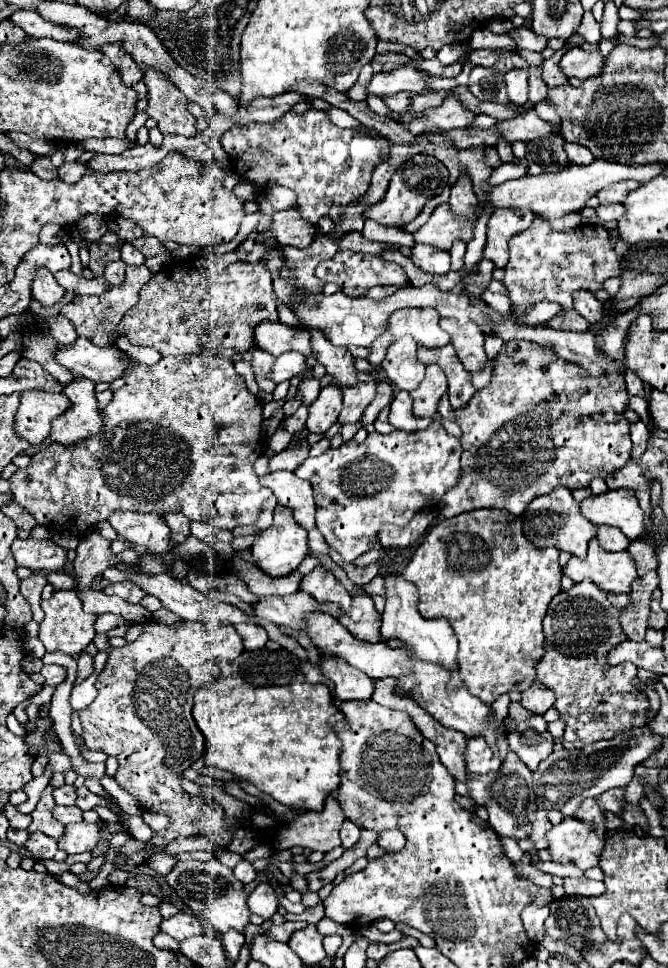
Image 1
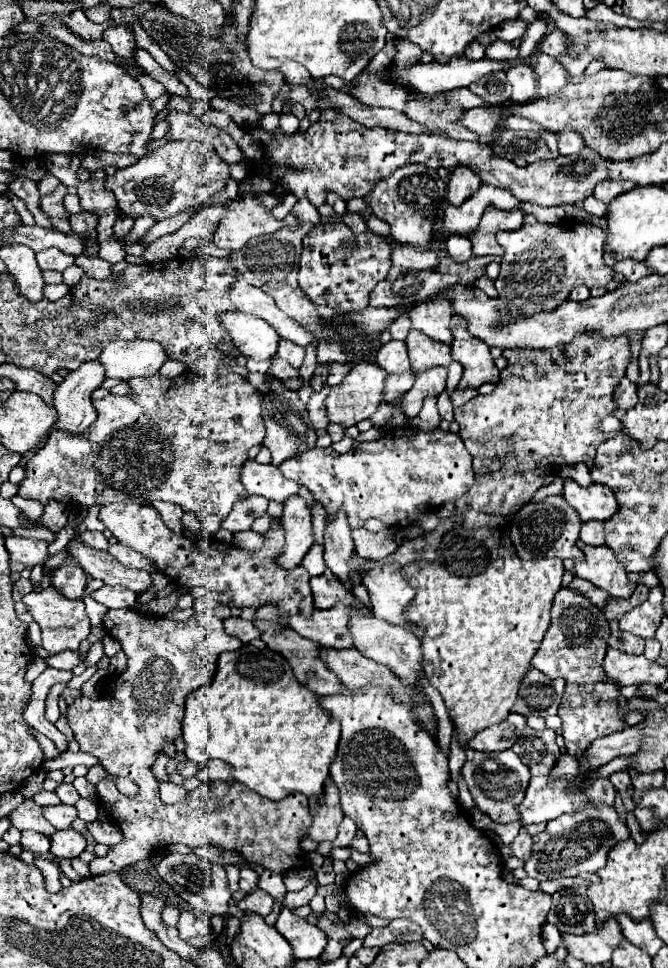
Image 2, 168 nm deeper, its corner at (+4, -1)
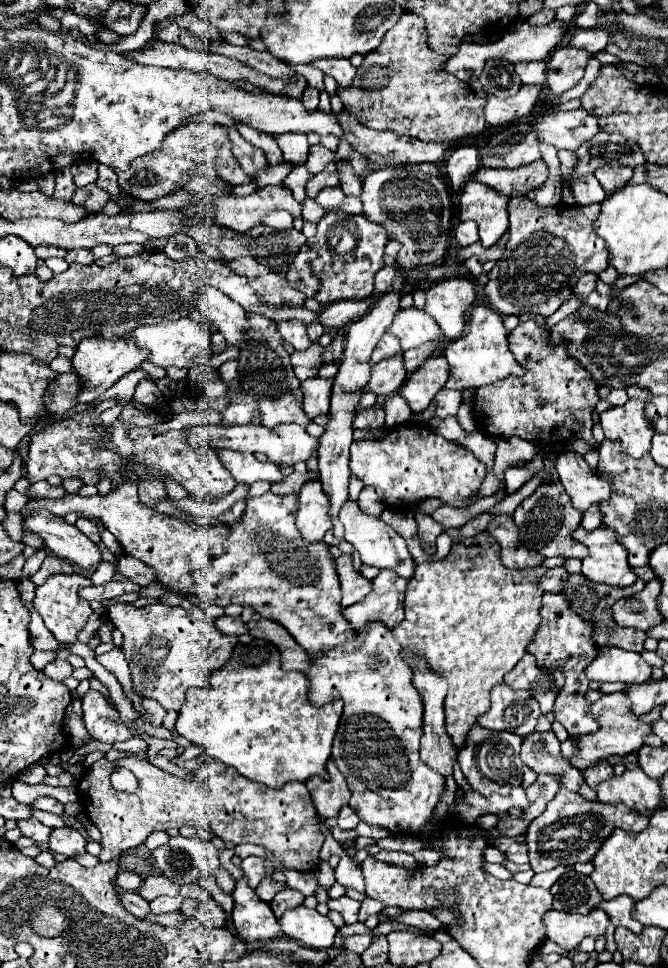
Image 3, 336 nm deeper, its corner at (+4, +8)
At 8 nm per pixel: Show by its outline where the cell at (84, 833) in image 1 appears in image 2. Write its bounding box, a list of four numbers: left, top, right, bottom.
[51,829,85,859]

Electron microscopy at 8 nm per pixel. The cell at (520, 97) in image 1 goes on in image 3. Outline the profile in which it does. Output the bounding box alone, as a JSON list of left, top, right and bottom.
[515,62,545,84]

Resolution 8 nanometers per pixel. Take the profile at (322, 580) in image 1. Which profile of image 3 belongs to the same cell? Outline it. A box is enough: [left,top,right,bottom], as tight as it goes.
[337,554,371,608]

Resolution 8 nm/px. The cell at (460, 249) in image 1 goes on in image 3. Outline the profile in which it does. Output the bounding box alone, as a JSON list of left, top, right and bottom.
[455,222,479,246]

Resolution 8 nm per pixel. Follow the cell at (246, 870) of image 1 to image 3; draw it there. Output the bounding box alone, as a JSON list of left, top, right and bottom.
[241,856,265,888]

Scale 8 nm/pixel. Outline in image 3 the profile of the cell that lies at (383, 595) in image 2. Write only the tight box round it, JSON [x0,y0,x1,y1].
[339,500,415,578]

